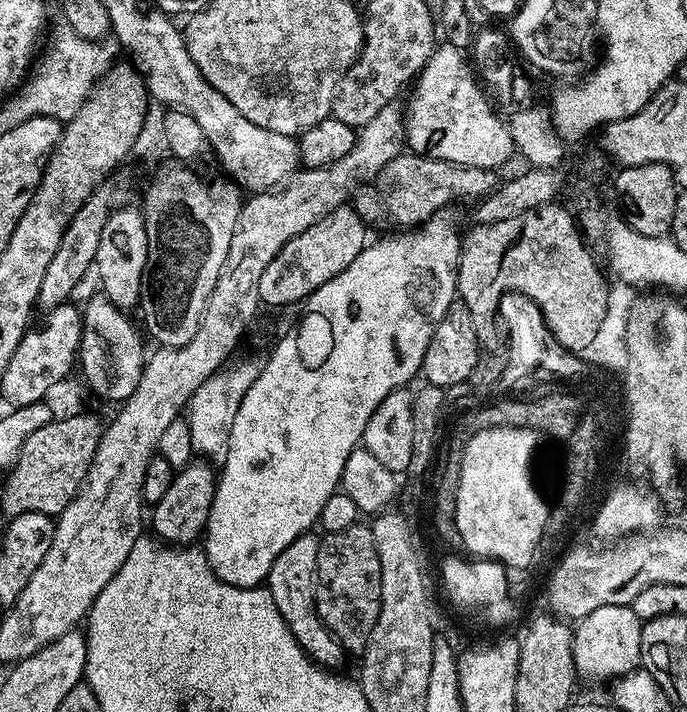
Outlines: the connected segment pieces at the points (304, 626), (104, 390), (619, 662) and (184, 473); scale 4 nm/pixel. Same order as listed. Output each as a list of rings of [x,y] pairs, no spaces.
[[[315,531],[303,532],[278,558],[274,558],[274,566],[270,566],[266,587],[270,598],[274,598],[274,606],[278,614],[286,622],[290,634],[302,646],[304,653],[325,670],[336,670],[346,659],[344,647],[328,633],[328,627],[320,620],[316,609],[316,563],[320,549],[320,536]]]
[[[103,294],[92,296],[88,305],[83,305],[82,319],[84,332],[80,335],[80,350],[78,353],[78,368],[84,371],[87,387],[97,392],[104,400],[123,402],[138,390],[140,375],[144,372],[146,351],[140,341],[142,332],[132,325],[127,311],[114,307]]]
[[[627,604],[622,606],[598,606],[594,614],[579,621],[572,633],[572,662],[576,667],[577,677],[588,680],[615,681],[617,678],[634,672],[641,667],[640,663],[640,626],[642,621],[632,613],[631,607]]]
[[[196,458],[173,475],[166,494],[151,509],[152,528],[161,541],[172,546],[188,546],[203,537],[216,493],[218,472],[211,463]]]

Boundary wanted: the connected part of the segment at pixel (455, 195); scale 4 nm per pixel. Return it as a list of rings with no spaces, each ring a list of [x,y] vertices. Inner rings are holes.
[[[405,151],[381,170],[378,187],[384,198],[387,213],[400,226],[420,226],[436,212],[443,212],[455,200],[468,200],[471,196],[483,197],[493,192],[498,183],[497,173],[490,168],[466,166],[458,162],[446,162],[427,154]]]

